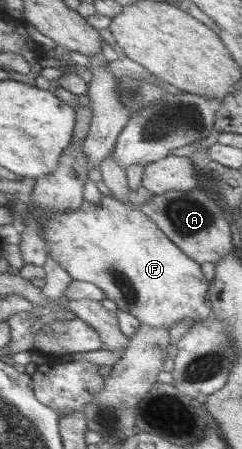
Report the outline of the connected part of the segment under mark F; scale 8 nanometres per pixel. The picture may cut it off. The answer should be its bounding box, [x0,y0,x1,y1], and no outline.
[40,197,210,328]

